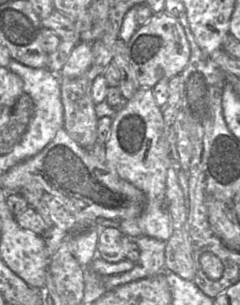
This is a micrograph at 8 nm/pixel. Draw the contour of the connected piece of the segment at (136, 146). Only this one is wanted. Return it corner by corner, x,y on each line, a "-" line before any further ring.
139,87
113,119
111,128
111,135
104,144
104,160
121,178
142,190
147,198
142,214
132,219
121,220
120,230
128,237
149,236
167,241
172,234
172,220
167,209
165,189
172,158
170,147
165,141
163,113
156,103
152,89

